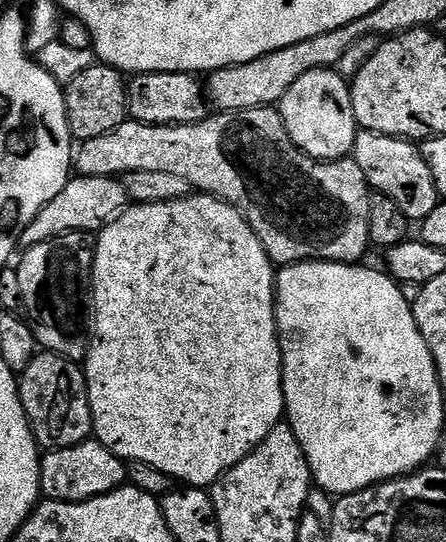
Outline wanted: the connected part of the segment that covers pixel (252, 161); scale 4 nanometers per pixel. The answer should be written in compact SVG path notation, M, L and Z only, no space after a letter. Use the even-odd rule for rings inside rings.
M268 107L265 109L242 109L236 113L216 112L208 115L204 121L198 121L192 125L146 125L133 120L124 121L121 127L114 129L109 135L97 135L97 139L89 139L78 146L73 157L73 169L80 177L114 177L137 171L166 171L172 175L181 175L185 183L191 185L192 190L203 195L210 195L224 201L226 205L231 205L238 213L253 227L257 239L265 247L265 251L271 256L272 262L276 266L300 265L303 261L336 261L342 265L353 265L364 260L367 249L371 245L369 235L369 199L373 192L367 184L365 175L361 172L361 167L357 167L354 159L344 159L341 161L318 161L309 155L302 153L289 139L289 131L285 131L285 123L281 119L278 108Z

